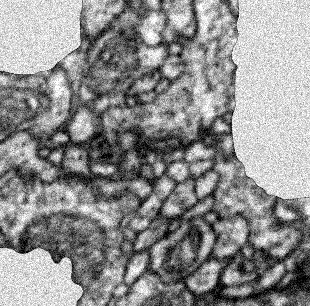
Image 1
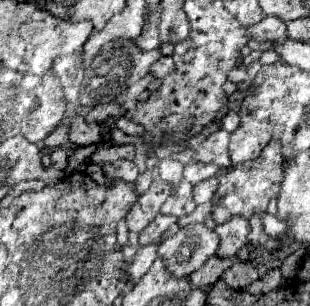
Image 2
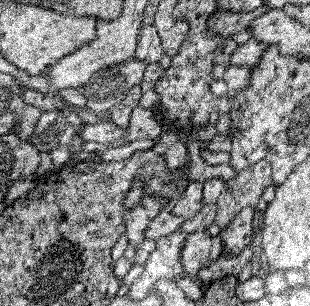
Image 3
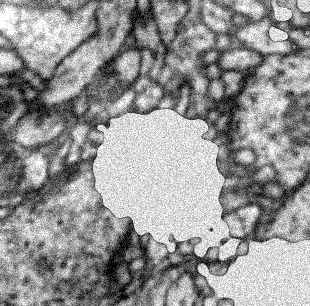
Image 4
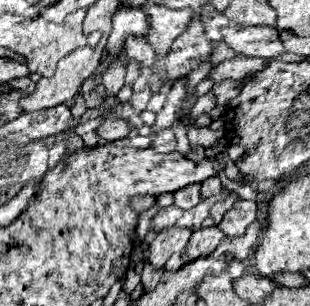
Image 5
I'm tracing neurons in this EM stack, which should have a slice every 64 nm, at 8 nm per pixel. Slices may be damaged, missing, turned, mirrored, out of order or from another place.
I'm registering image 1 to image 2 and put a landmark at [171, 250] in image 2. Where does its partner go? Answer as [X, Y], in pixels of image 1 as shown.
[168, 250]

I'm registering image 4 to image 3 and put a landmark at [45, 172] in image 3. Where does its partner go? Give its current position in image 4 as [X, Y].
[49, 179]

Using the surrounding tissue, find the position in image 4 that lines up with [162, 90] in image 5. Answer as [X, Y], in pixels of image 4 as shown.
[172, 81]

